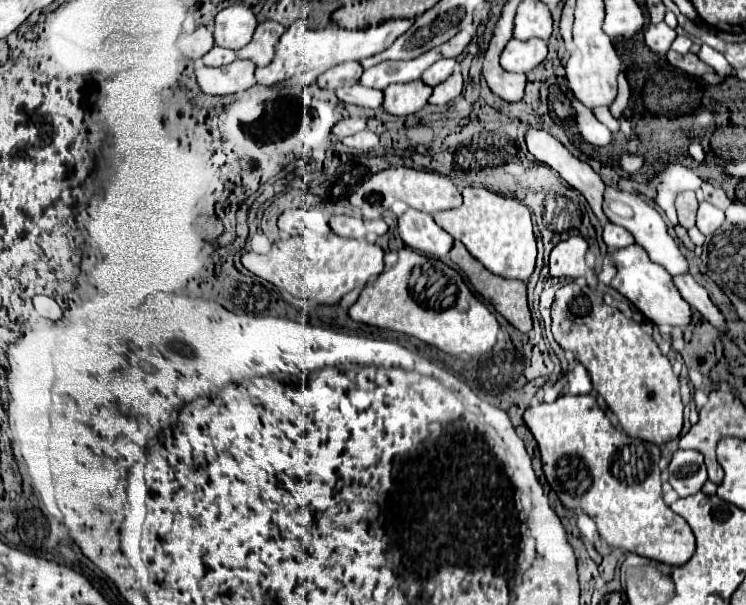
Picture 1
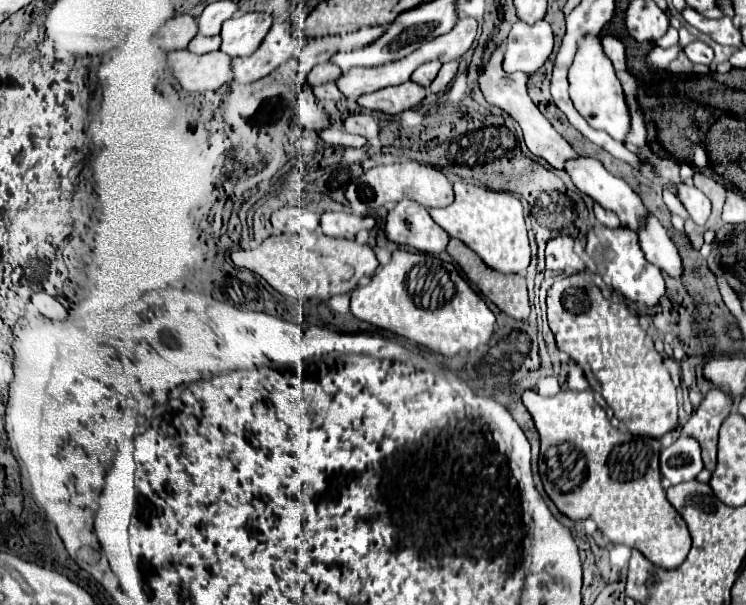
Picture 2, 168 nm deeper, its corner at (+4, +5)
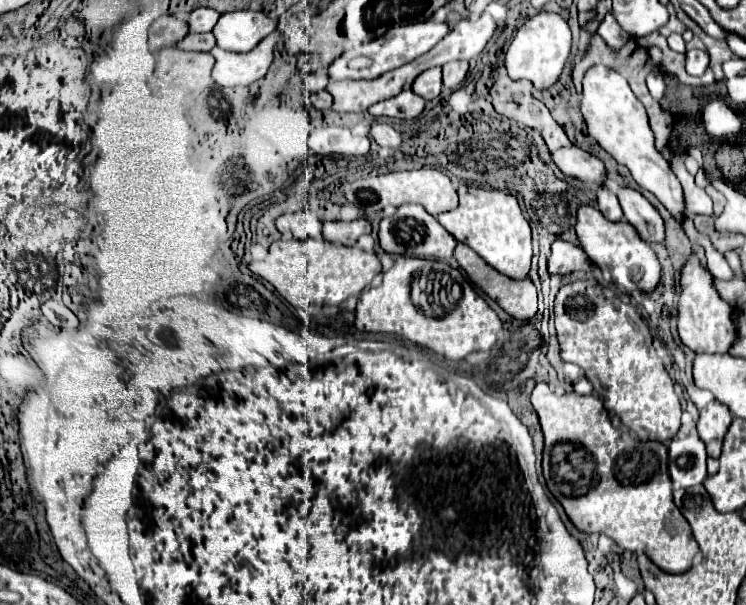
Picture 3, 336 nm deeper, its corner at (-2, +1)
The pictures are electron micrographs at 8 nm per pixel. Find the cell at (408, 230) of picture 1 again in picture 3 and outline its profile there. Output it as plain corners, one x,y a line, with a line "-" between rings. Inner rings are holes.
404,204
396,210
394,216
384,218
380,222
378,230
378,244
384,252
390,254
402,254
402,256
418,256
418,258
438,258
448,260
452,258
452,252
456,248
456,240
442,228
442,224
430,216
422,206
418,204

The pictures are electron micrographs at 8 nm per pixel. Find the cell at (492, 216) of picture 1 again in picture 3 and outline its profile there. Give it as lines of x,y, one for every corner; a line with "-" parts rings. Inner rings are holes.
466,184
458,188
458,196
460,196
458,208
440,214
438,222
458,242
470,246
498,272
510,278
526,278
532,260
532,234
528,220
522,216
516,196
502,190
484,190

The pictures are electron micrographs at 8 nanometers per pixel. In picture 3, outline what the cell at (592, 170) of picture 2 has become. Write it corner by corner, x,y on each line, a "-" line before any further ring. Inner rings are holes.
566,146
552,154
554,164
568,176
574,176
578,180
590,180
594,184
606,182
606,170
602,160
592,156
590,152
578,148
578,146

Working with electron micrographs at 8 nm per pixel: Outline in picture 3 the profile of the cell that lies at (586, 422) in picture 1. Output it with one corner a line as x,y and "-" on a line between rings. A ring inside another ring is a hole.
542,382
542,386
536,386
532,392
532,404
540,416
544,432
542,468
546,486
552,496
564,506
572,524
586,534
606,534
626,550
644,552
664,572
686,572
692,566
694,556
698,554
698,544
692,536
690,524
672,500
672,480
666,468
666,446
654,440
634,440
630,438
630,434
614,428
608,418
608,410
594,394
583,396
572,392
556,396
554,392
550,392
548,384

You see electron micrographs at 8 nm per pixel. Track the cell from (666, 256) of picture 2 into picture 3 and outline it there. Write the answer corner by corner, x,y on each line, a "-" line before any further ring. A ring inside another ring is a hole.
620,188
618,200
624,212
624,220
636,226
642,240
648,242
662,242
664,240
664,220
656,212
656,208
638,192
632,188

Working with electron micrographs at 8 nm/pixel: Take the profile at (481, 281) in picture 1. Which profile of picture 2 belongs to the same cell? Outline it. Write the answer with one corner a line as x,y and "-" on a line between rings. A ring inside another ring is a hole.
450,238
448,242
448,254
460,264
460,268
464,270
464,274
468,276
468,280
482,292
484,298
488,298
490,302
494,302
504,314
512,316
514,320
526,320
530,314
530,304
528,304
528,292
526,292
526,280
520,274
502,274
496,272
492,268
488,268
472,250
468,250
468,246
464,246
464,242

